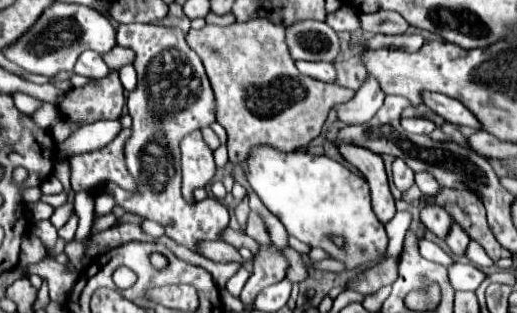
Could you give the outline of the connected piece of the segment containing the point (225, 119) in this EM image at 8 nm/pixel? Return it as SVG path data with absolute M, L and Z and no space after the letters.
M268 19L232 23L230 27L206 25L200 31L190 29L186 41L198 53L206 67L206 75L216 99L216 119L228 133L228 157L232 163L242 163L248 155L248 149L256 143L266 143L282 151L296 151L300 147L306 147L322 133L328 111L354 97L354 91L344 89L336 83L322 83L300 75L288 51L284 29L274 27L274 23L270 23Z

